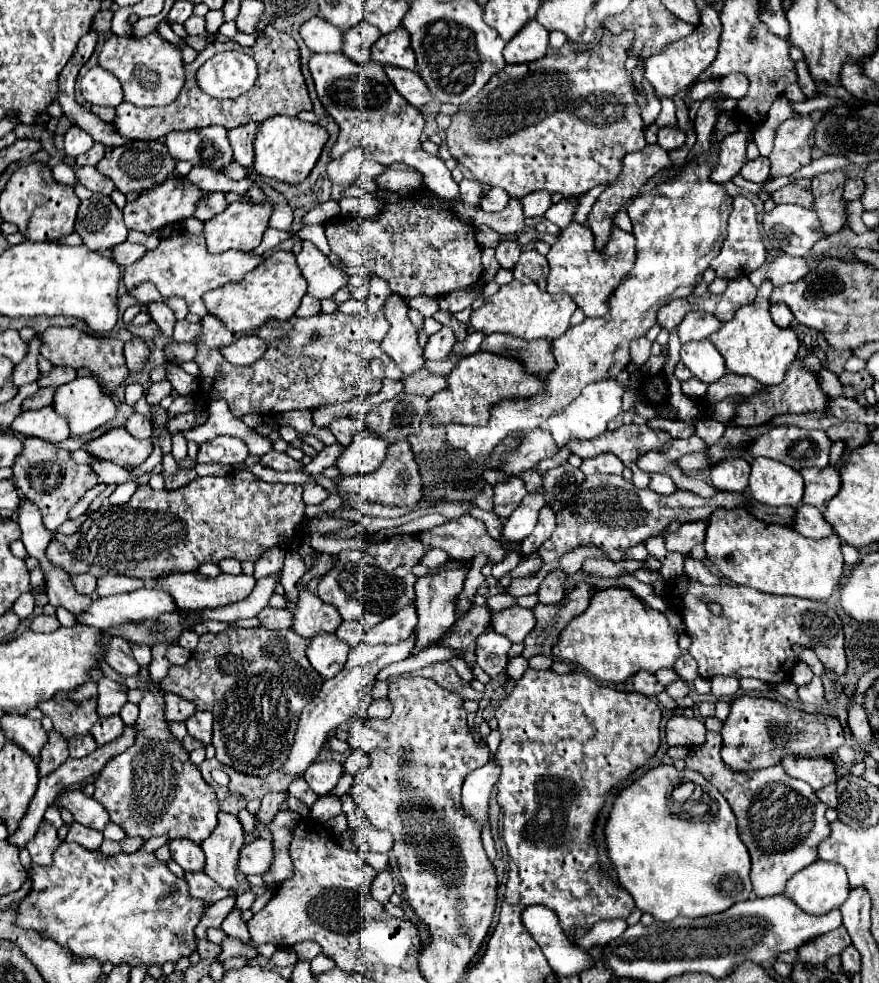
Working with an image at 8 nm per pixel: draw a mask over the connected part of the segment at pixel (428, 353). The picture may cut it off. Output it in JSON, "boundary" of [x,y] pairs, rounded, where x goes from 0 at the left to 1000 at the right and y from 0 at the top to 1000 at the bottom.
{"boundary":[[[503,334],[501,338],[496,338],[494,342],[487,344],[487,350],[482,354],[482,364],[485,366],[505,366],[514,352],[519,350],[519,344],[514,340],[514,334]]]}

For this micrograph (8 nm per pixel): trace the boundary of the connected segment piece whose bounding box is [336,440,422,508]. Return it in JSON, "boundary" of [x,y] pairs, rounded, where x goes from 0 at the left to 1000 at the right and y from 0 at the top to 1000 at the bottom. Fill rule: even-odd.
{"boundary":[[[448,450],[441,454],[439,468],[435,474],[419,482],[419,484],[396,484],[396,486],[382,486],[387,503],[412,503],[419,511],[430,511],[437,515],[473,515],[480,507],[480,496],[478,496],[478,480],[476,472],[471,470],[466,452],[460,450]]]}

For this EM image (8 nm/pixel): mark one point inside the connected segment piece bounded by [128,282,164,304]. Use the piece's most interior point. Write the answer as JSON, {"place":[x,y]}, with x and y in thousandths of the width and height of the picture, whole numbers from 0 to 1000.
{"place":[165,298]}

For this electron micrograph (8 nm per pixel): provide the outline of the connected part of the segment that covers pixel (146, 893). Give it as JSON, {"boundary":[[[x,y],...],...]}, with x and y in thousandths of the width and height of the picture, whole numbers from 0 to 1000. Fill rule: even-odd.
{"boundary":[[[173,852],[152,869],[118,871],[114,865],[98,865],[91,859],[71,857],[61,867],[61,877],[57,881],[36,881],[36,905],[23,922],[20,942],[43,946],[55,954],[61,954],[68,962],[77,962],[86,973],[109,975],[114,981],[141,979],[148,983],[184,983],[189,979],[200,981],[207,973],[214,975],[223,968],[221,944],[228,938],[232,920],[214,909],[209,893],[198,891],[189,879],[177,873],[175,865],[191,858],[191,852]]]}

